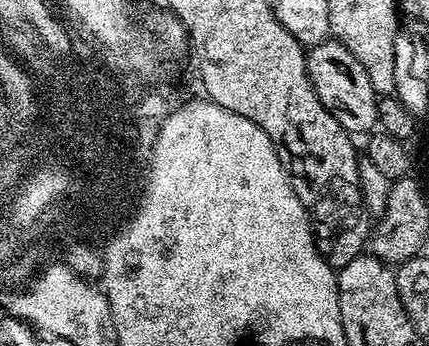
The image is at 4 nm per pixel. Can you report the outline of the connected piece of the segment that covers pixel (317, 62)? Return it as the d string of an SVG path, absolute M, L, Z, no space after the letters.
M328 38L321 44L310 47L305 57L305 69L319 102L323 102L325 109L349 133L369 134L378 127L377 91L371 86L371 78L367 78L367 70L363 70L359 58L355 58L355 54L347 50L347 46L343 46L335 38Z

